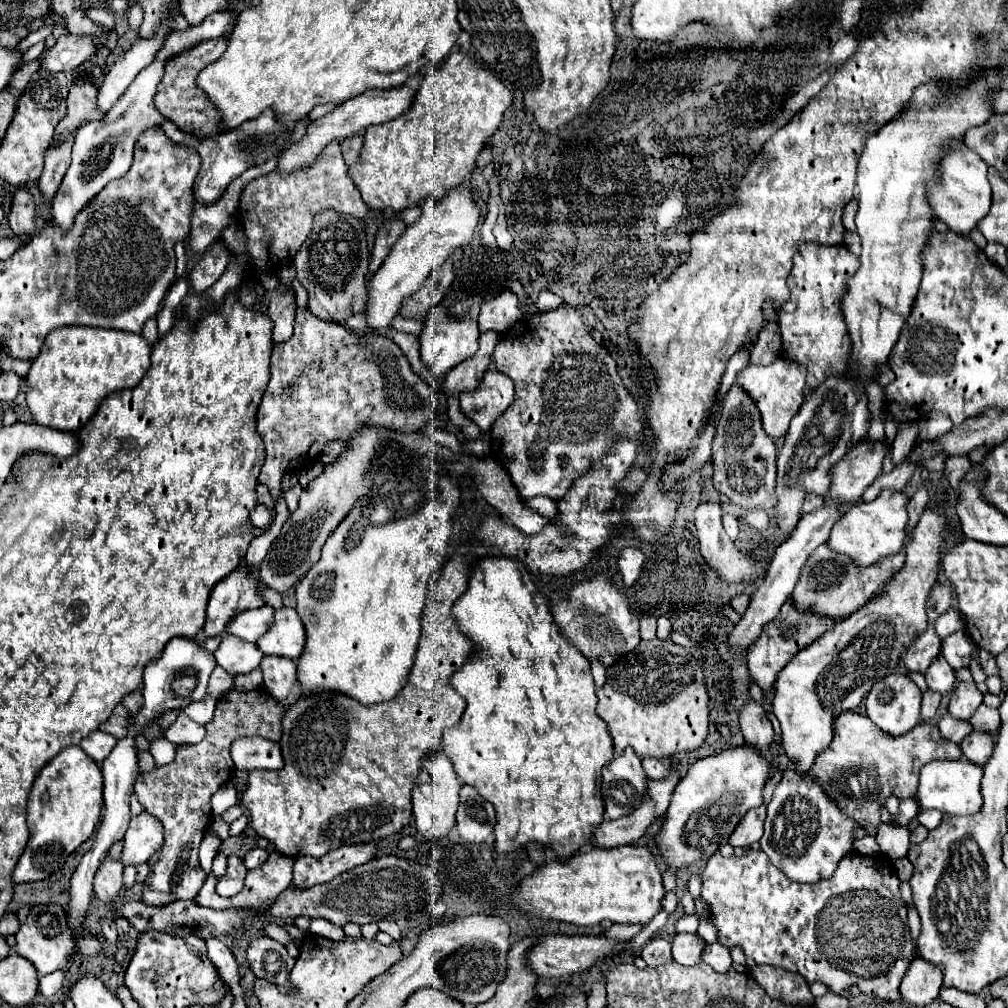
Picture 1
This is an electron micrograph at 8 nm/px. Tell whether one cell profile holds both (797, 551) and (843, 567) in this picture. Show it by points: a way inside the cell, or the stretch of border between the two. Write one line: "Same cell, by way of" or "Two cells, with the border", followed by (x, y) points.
Two cells, with the border (792, 591), (796, 586), (797, 580), (800, 578), (800, 571), (804, 567), (804, 563), (807, 563), (812, 551), (815, 551), (816, 547), (828, 542)

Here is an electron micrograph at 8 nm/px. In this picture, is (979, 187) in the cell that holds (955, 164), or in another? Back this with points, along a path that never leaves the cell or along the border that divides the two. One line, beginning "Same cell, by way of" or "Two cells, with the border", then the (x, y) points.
Same cell, by way of (967, 176)

